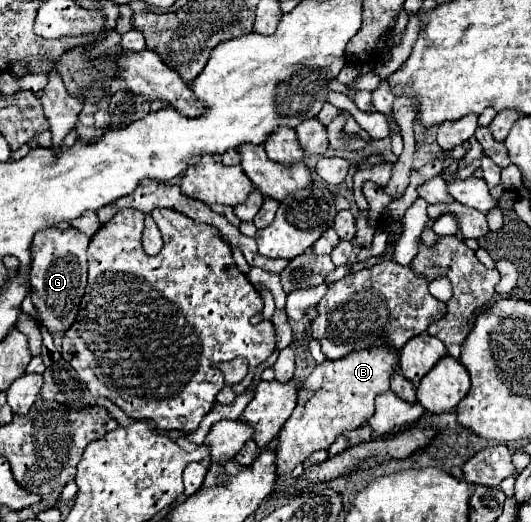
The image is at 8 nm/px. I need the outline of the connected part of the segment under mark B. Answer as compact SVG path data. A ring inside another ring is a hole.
M372 346L368 350L356 350L352 354L346 354L340 360L328 360L318 364L310 376L303 382L298 392L298 404L280 430L280 444L276 448L276 464L278 464L278 474L288 474L292 472L298 464L302 464L310 454L322 448L330 448L330 444L348 430L356 430L360 424L364 424L372 414L374 414L374 398L380 396L380 392L390 390L390 378L398 370L398 352L392 350L392 346Z

